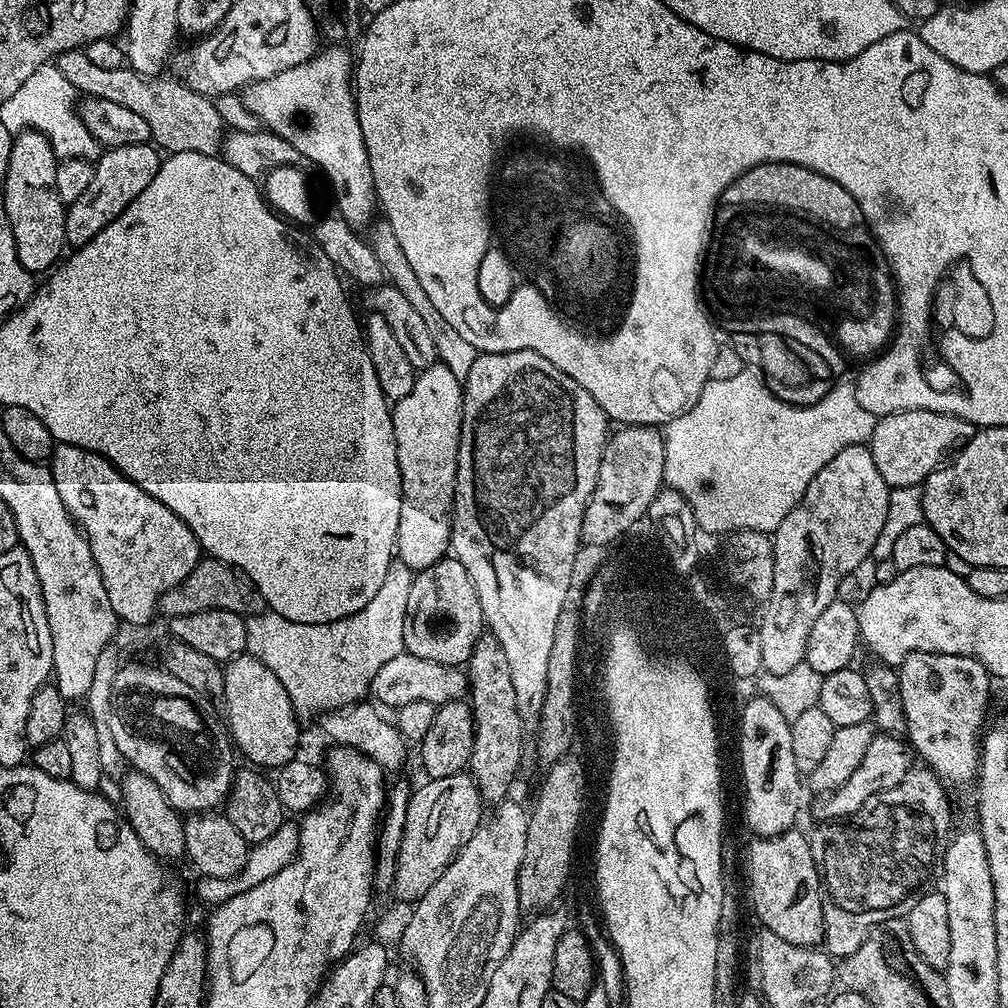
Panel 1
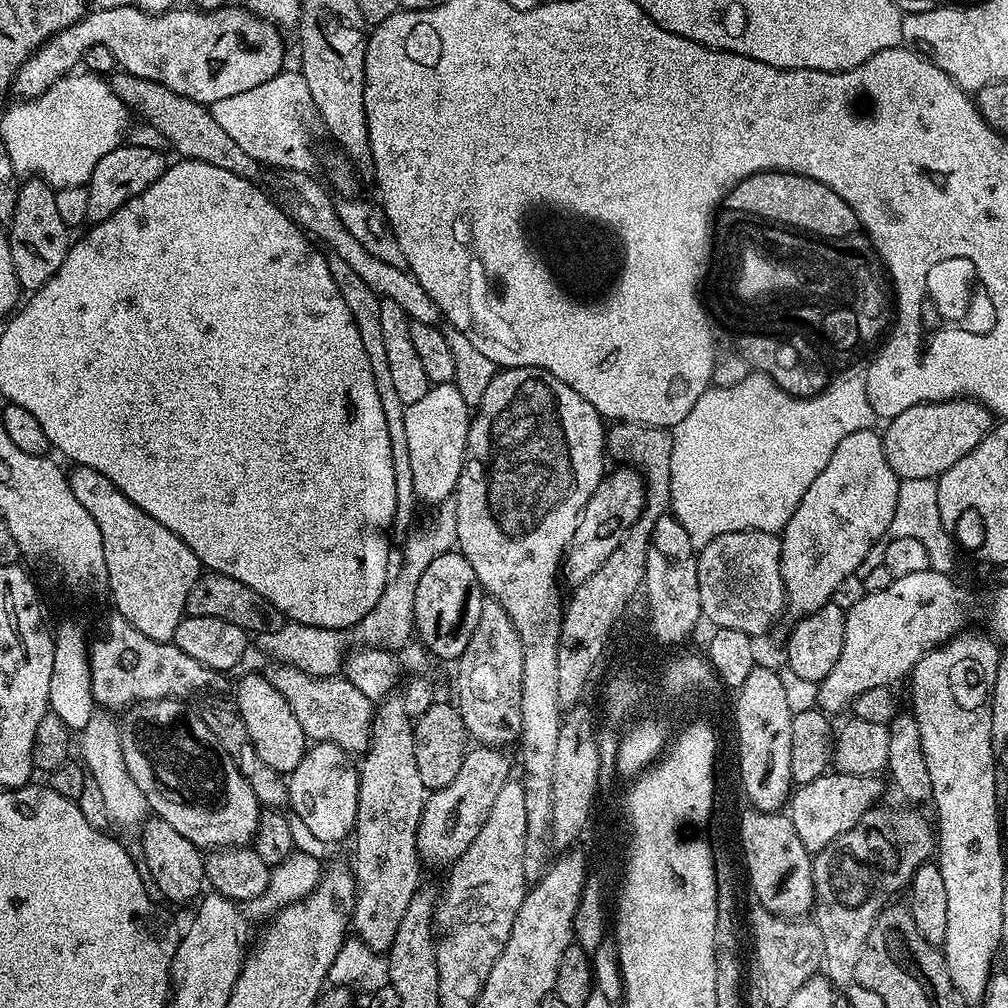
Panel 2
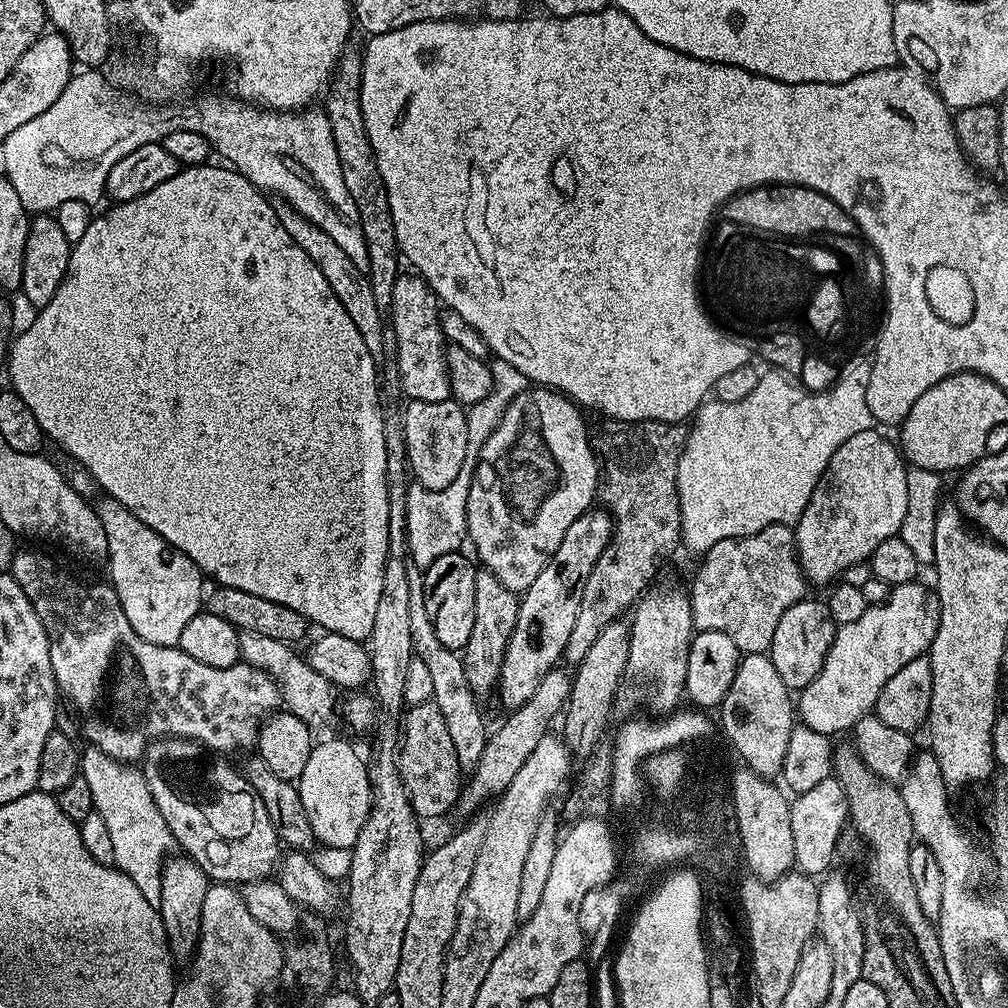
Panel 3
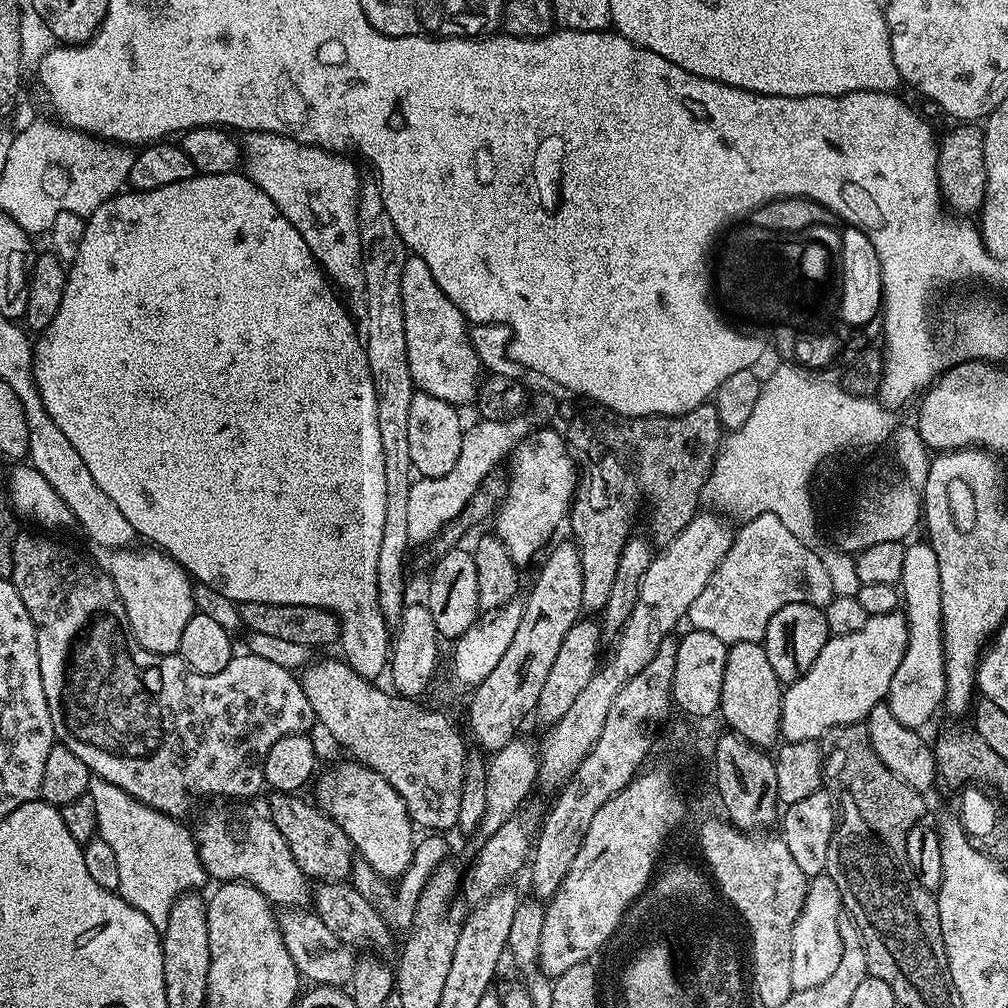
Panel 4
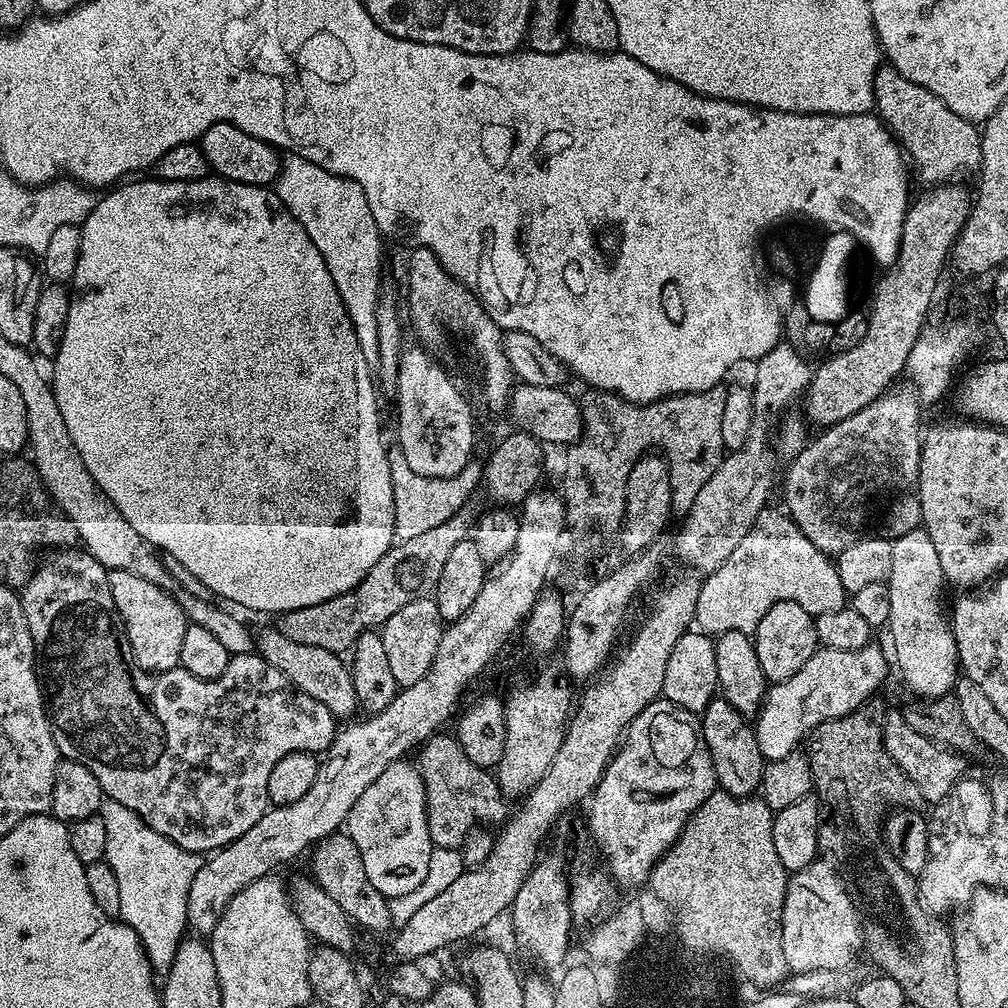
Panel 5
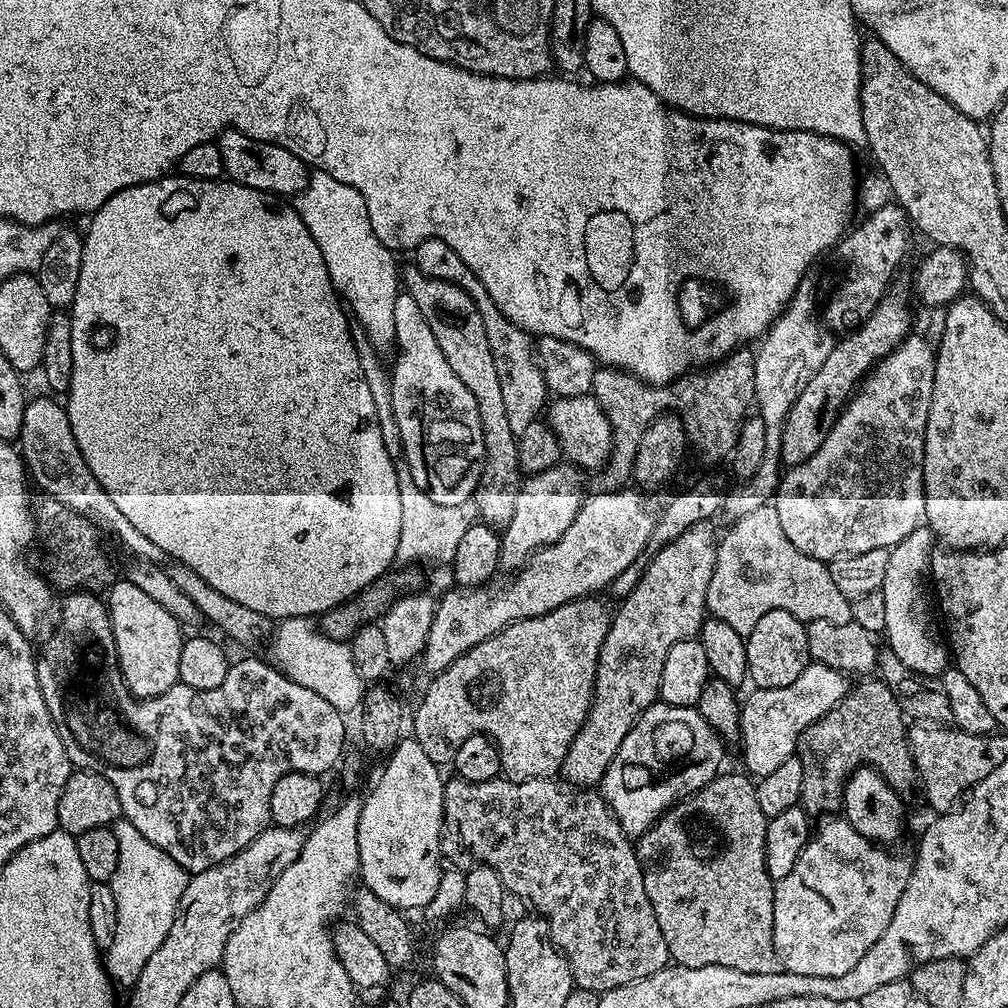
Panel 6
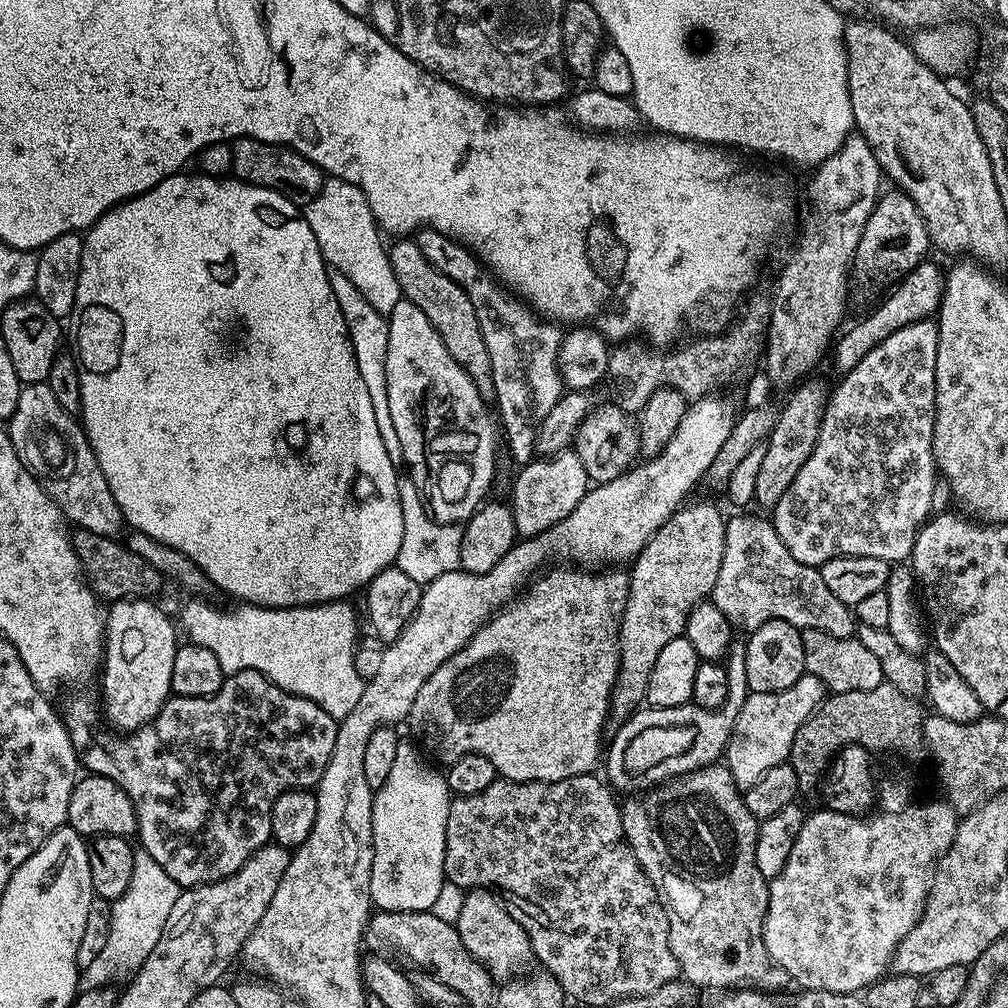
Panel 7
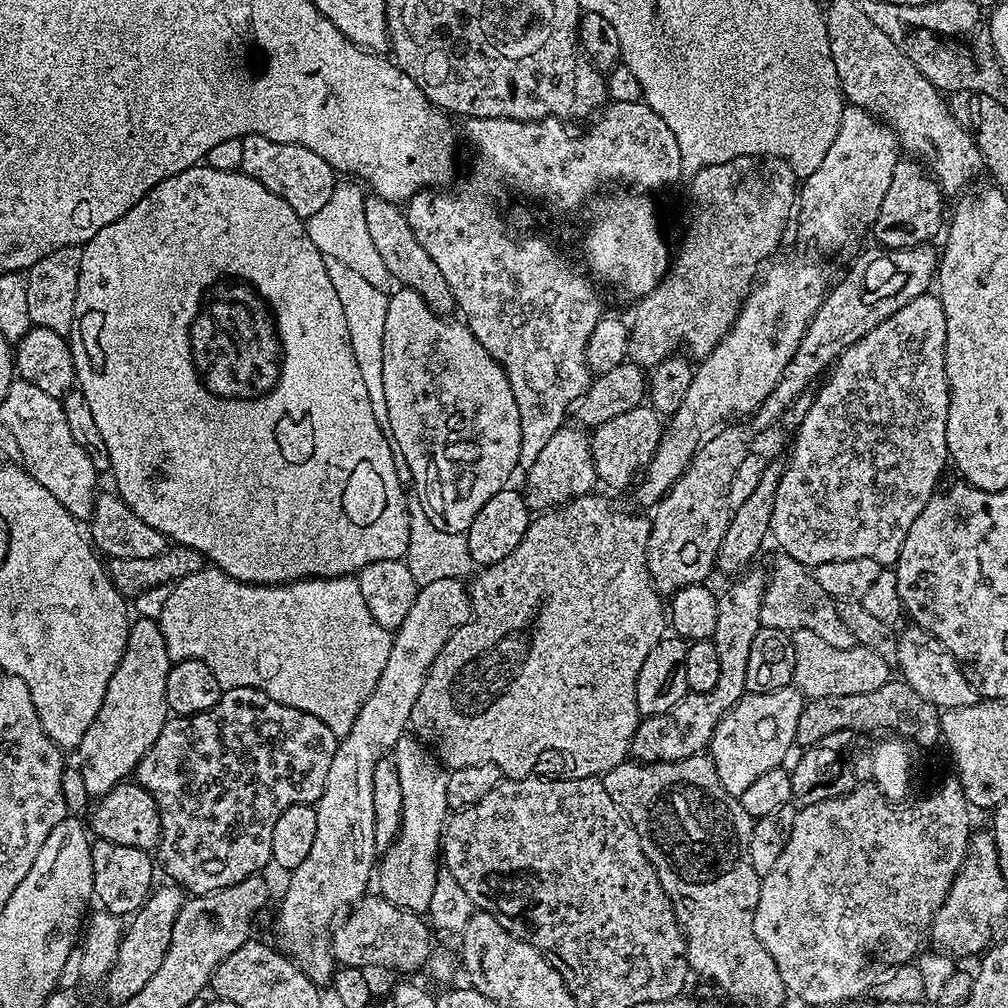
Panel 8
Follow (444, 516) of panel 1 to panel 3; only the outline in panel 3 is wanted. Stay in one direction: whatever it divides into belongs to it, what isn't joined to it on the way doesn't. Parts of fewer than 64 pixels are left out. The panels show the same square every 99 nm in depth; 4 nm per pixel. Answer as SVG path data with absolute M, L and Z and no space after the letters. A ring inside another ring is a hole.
M455 399L442 402L418 402L408 400L402 412L404 441L408 451L408 466L415 483L426 490L446 490L458 470L469 463L468 417L465 409Z

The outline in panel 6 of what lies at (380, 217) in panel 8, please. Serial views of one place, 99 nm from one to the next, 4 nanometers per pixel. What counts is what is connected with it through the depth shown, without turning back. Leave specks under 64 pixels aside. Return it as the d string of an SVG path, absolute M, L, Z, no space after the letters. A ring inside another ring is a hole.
M408 266L405 272L403 269L402 288L407 296L418 302L418 310L422 310L422 318L426 318L426 326L430 326L430 331L434 333L450 370L458 374L462 386L466 386L466 390L474 394L474 402L478 402L478 418L482 418L484 465L478 478L474 503L479 523L502 530L510 526L510 518L514 518L522 473L516 446L518 433L510 430L510 418L506 415L502 398L502 382L498 378L498 366L494 366L494 354L490 354L490 338L486 338L482 314L478 314L478 306L466 290L445 280L430 278L414 266Z

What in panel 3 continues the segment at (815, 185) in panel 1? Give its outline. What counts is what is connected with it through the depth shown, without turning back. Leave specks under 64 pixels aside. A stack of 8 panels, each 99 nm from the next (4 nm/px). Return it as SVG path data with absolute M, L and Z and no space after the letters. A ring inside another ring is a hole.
M799 184L764 185L750 188L733 196L723 204L721 211L733 220L755 224L757 227L775 229L780 232L837 232L847 234L859 231L857 224L833 199L813 188Z

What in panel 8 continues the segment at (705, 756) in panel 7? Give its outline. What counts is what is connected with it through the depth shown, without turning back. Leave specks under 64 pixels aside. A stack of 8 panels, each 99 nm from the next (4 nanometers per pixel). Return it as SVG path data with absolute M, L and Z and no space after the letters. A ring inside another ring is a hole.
M746 575L733 579L736 581L719 597L717 629L711 638L718 646L718 659L722 662L718 686L709 692L689 692L680 699L678 706L666 710L666 714L643 717L632 739L630 756L633 761L657 764L701 755L711 745L712 732L718 722L748 692L746 658L750 658L750 646L762 627L760 611L764 601L765 581Z

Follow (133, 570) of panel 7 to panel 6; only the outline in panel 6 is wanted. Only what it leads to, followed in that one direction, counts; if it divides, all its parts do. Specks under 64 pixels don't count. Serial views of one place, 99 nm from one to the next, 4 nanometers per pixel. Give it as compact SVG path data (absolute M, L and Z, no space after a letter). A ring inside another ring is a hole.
M47 494L41 495L34 515L39 535L44 540L44 548L52 555L52 576L50 580L57 589L74 590L79 586L113 583L112 560L100 541L101 531L87 516L79 516L70 506L58 502L58 498ZM60 587L60 588L59 588Z

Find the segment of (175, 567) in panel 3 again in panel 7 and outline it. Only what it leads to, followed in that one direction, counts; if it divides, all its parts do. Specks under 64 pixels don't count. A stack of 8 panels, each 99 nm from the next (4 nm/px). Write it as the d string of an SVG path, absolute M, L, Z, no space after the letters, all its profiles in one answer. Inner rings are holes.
M137 598L135 600L113 600L106 612L105 621L105 642L104 642L104 659L102 661L102 680L104 676L104 704L102 700L102 716L105 721L108 720L113 724L111 727L117 733L127 734L129 732L137 732L142 726L146 726L160 712L160 707L168 701L169 696L173 695L172 683L170 682L170 673L174 671L174 654L178 647L178 639L176 640L176 632L178 636L178 628L172 620L163 612L162 609L148 598Z

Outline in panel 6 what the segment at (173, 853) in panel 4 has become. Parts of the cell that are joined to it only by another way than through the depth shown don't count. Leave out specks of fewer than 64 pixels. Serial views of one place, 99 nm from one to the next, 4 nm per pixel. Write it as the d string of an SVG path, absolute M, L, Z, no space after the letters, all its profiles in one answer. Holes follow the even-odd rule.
M117 820L111 829L118 846L118 870L114 870L110 881L117 903L117 929L114 930L114 942L110 943L102 959L109 977L117 985L128 988L138 982L138 974L142 966L150 962L154 950L166 942L166 934L170 934L170 926L174 926L178 902L186 890L190 873L178 866L166 850L158 850L158 846L154 846L154 842L145 838L128 820Z

